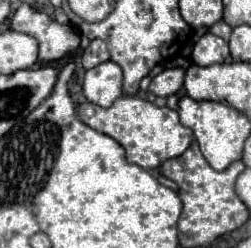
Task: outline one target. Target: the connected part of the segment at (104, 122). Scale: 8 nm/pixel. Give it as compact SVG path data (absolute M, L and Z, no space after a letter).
M120 96L110 108L100 108L96 104L84 102L78 106L78 118L86 126L102 134L108 134L116 142L120 142L122 148L126 150L128 162L138 164L146 170L158 168L162 162L180 156L194 140L194 132L180 124L176 110L170 110L168 106L158 108L156 104L136 96Z

